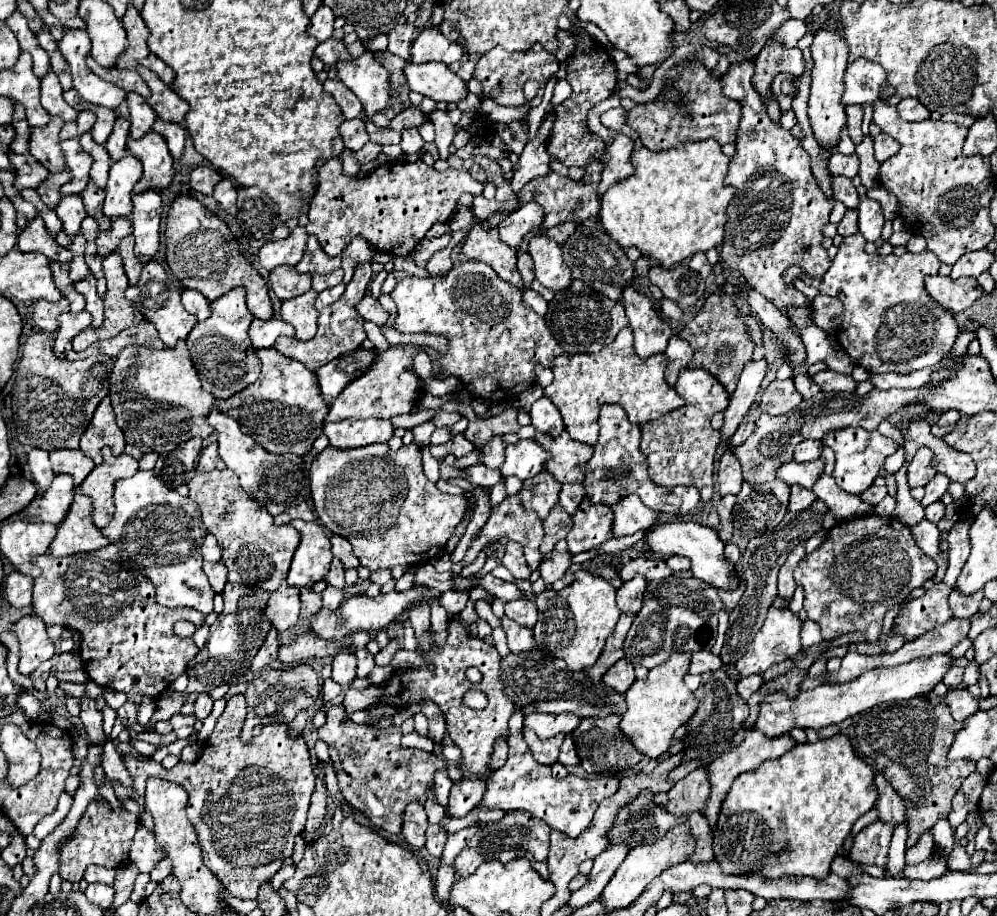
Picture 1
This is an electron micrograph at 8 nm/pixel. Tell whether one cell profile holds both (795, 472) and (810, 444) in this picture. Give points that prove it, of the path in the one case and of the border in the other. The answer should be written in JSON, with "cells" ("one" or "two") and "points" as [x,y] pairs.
{"cells":"two","points":[[794,460],[797,463],[808,463],[811,461],[816,461],[820,458]]}

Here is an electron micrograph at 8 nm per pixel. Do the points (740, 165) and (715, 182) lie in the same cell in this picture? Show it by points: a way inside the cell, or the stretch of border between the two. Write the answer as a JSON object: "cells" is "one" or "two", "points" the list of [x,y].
{"cells":"two","points":[[721,246],[724,239],[724,226],[728,219],[726,210],[735,194],[734,187],[726,186],[725,183],[730,158]]}

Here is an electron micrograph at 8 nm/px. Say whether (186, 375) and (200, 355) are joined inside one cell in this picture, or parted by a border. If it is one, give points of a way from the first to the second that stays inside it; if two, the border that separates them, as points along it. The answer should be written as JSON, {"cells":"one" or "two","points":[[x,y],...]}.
{"cells":"two","points":[[184,340],[190,353],[191,361],[201,380],[201,387],[215,397],[217,404]]}

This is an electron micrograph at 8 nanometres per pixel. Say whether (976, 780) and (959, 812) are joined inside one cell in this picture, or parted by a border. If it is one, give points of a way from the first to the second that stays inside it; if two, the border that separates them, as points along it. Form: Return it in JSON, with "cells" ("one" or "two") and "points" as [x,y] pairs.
{"cells":"two","points":[[960,790],[962,790],[965,799],[970,804],[972,804],[972,806],[978,806]]}

